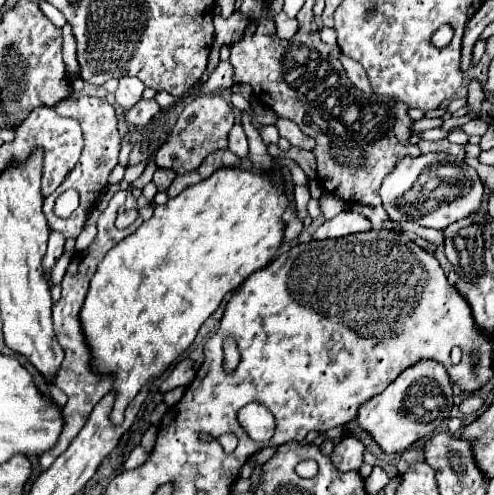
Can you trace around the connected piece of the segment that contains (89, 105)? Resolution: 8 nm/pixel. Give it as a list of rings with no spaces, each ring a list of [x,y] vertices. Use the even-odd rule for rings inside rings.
[[[69,97],[65,101],[61,101],[57,107],[55,107],[57,113],[71,113],[73,119],[79,121],[81,129],[83,129],[83,151],[81,151],[81,157],[77,161],[77,165],[69,171],[69,175],[65,177],[65,181],[61,183],[61,187],[57,187],[55,193],[51,193],[49,197],[45,197],[43,201],[43,211],[45,211],[45,217],[47,217],[47,223],[49,223],[49,229],[53,231],[59,231],[65,239],[77,239],[77,235],[81,233],[83,229],[83,223],[87,219],[87,211],[91,207],[95,207],[101,191],[107,187],[107,177],[111,173],[111,169],[117,165],[117,155],[119,155],[119,149],[121,149],[121,137],[119,137],[119,131],[117,131],[117,117],[115,117],[115,109],[113,105],[109,105],[105,99],[99,99],[99,97]],[[67,189],[75,189],[81,197],[81,205],[77,207],[77,211],[69,217],[69,219],[59,219],[55,213],[53,213],[53,207],[55,207],[55,199],[67,191]]]

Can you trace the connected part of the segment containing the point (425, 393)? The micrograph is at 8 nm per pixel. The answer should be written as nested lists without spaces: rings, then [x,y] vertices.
[[[421,359],[405,369],[383,393],[365,401],[357,413],[359,425],[373,435],[385,453],[399,453],[421,437],[431,435],[453,409],[453,381],[445,367],[433,359]]]

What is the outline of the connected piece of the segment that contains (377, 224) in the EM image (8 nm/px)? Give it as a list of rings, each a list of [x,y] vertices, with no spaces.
[[[353,203],[351,205],[351,209],[353,211],[357,211],[357,213],[361,213],[361,215],[365,215],[371,223],[373,223],[373,229],[377,229],[377,231],[383,231],[385,227],[383,227],[383,223],[391,223],[391,217],[387,217],[387,213],[383,211],[383,207],[379,205],[379,207],[371,207],[371,205],[361,205],[361,203]]]

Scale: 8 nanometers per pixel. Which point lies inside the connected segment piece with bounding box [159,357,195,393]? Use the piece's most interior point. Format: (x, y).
(184, 371)

